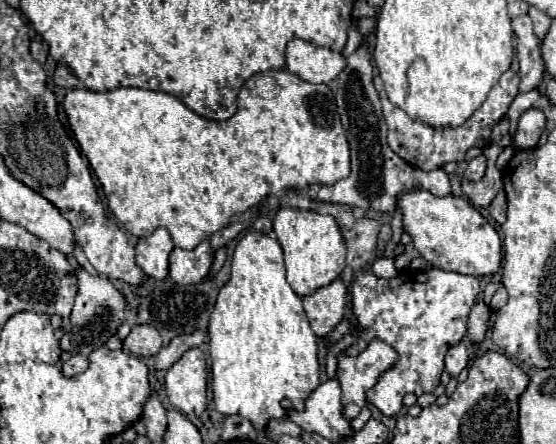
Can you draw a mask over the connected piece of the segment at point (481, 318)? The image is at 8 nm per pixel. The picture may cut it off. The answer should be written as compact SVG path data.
M477 301L473 305L473 309L469 313L469 327L467 327L467 335L471 337L473 343L479 343L485 337L489 315L491 315L491 309L483 301Z

